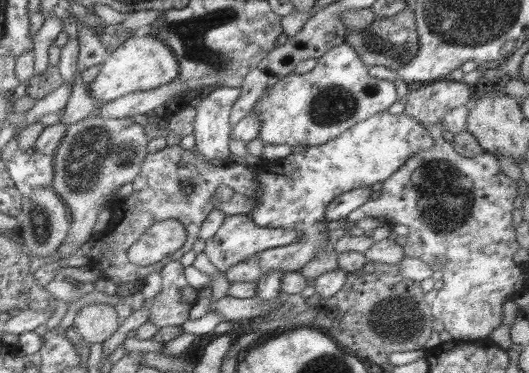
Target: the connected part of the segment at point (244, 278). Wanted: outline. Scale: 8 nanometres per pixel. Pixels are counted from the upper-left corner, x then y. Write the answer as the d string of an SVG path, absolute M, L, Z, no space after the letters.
M386 111L373 114L370 118L357 122L354 126L344 130L332 140L318 146L306 146L303 152L291 152L286 157L276 160L262 159L252 161L257 168L254 178L257 180L256 205L248 216L261 227L280 227L290 230L300 230L301 235L296 241L287 245L275 246L249 256L246 261L231 266L226 272L226 279L230 282L256 282L267 273L267 270L298 271L304 263L318 251L330 249L326 246L324 229L325 218L323 212L326 205L339 194L360 187L370 187L376 182L384 182L404 161L415 152L430 148L433 145L431 136L423 130L415 118L403 112L394 115Z

